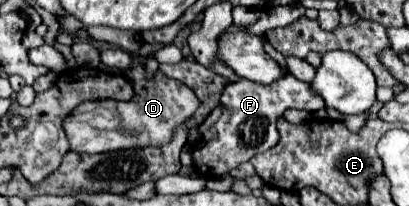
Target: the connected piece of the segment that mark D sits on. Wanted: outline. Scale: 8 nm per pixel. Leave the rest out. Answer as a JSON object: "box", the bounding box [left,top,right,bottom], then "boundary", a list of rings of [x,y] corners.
{"box":[63,65,199,153],"boundary":[[[133,65],[133,69],[127,73],[127,79],[135,87],[135,97],[131,101],[85,101],[65,117],[63,129],[71,151],[105,153],[145,145],[165,145],[165,141],[169,141],[173,135],[173,129],[187,121],[187,117],[199,107],[199,99],[189,87],[165,77],[161,71],[157,71],[149,81],[145,77],[145,67]]]}

